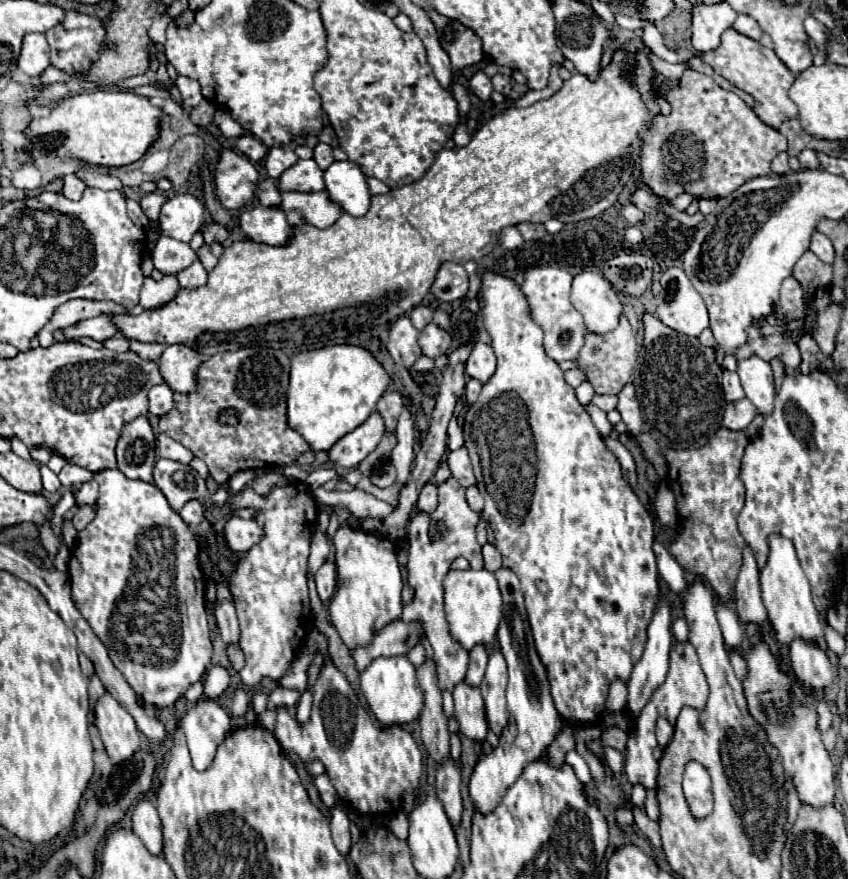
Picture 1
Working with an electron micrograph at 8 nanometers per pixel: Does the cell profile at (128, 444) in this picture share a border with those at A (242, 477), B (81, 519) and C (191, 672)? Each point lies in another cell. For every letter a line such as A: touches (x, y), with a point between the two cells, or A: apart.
A: apart
B: apart
C: touches (134, 478)

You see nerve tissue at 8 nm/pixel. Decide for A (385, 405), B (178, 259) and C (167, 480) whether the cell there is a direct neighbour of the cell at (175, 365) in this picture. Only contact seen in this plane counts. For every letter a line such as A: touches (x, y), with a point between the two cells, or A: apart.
A: apart
B: apart
C: apart

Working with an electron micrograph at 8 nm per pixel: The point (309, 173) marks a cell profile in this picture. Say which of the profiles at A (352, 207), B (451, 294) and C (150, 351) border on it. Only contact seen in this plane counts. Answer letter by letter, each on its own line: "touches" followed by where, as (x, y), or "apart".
A: touches (324, 180)
B: apart
C: apart

